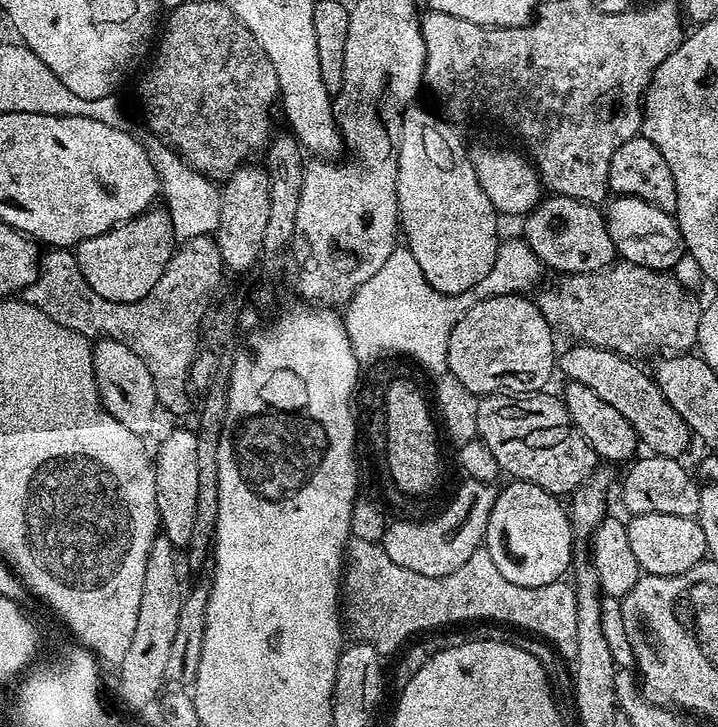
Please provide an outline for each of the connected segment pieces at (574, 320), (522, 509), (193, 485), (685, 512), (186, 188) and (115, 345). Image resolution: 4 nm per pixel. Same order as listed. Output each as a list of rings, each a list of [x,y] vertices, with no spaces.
[[[616,262],[601,272],[560,274],[555,279],[553,284],[544,284],[534,299],[548,325],[557,333],[573,336],[573,341],[629,358],[655,352],[684,354],[697,347],[702,304],[671,271],[655,272],[646,266]]]
[[[512,480],[505,488],[501,487],[497,491],[494,510],[490,510],[483,547],[488,549],[498,570],[510,582],[526,587],[546,586],[547,583],[561,579],[573,567],[572,521],[568,519],[567,507],[560,503],[552,493],[542,490],[542,486],[534,486],[525,480]]]
[[[190,427],[176,428],[154,452],[156,469],[156,501],[162,535],[178,550],[187,549],[194,530],[194,514],[198,514],[198,438]]]
[[[641,455],[627,465],[629,468],[624,476],[624,489],[620,492],[627,515],[678,514],[678,518],[699,517],[698,498],[701,485],[692,481],[691,474],[680,465],[681,461],[674,456],[644,455],[648,456]]]
[[[167,146],[157,147],[157,152],[151,153],[152,165],[156,168],[156,174],[160,177],[160,190],[166,211],[172,219],[172,235],[177,241],[183,242],[190,238],[199,236],[212,236],[218,230],[218,218],[222,218],[222,202],[220,201],[220,188],[217,181],[211,180],[209,176],[204,176],[201,172],[195,172],[187,162],[185,162],[177,152],[173,152]]]
[[[100,338],[95,341],[92,349],[92,361],[94,362],[94,374],[96,375],[96,389],[100,391],[100,401],[104,408],[126,430],[134,430],[134,434],[143,437],[152,428],[156,420],[158,405],[156,402],[156,387],[152,381],[152,375],[148,364],[130,346],[123,344],[121,340],[109,340]]]

